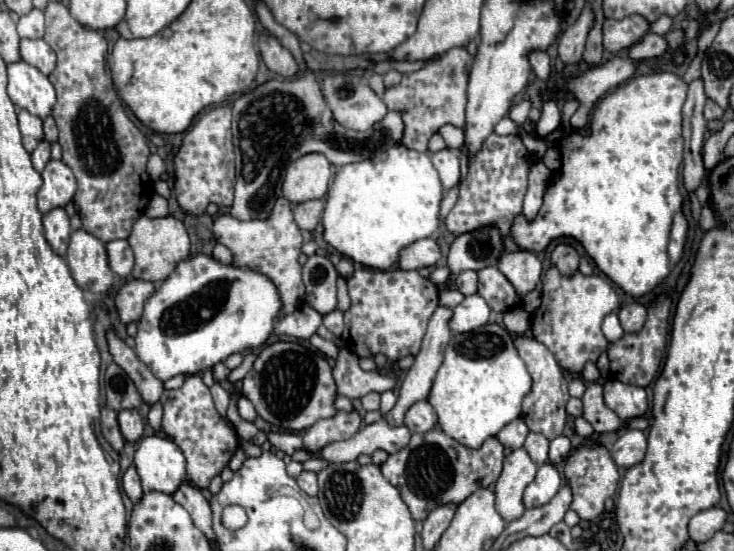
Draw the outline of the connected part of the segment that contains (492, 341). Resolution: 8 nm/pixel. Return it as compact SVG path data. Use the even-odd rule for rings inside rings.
M488 323L470 333L456 333L450 339L428 403L434 407L438 425L448 437L476 449L486 437L494 437L504 425L520 417L520 403L530 391L530 385L532 379L514 349L510 331Z

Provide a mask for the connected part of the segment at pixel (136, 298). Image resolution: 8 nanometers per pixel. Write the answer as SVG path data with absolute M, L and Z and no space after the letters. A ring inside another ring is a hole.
M128 281L116 295L116 309L120 315L120 321L124 325L136 323L142 315L142 305L144 301L154 293L154 283L148 281Z

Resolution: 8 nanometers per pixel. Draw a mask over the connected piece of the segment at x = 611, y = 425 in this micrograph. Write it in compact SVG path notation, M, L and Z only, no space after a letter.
M590 383L586 387L582 403L584 403L582 417L594 427L594 431L616 431L620 427L618 415L604 405L600 383Z

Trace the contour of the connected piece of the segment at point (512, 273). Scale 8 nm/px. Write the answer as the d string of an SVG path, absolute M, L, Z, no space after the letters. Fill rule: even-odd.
M516 251L516 253L504 253L498 261L498 269L508 277L508 281L514 285L516 293L524 297L536 285L542 281L542 263L540 259L530 251Z

